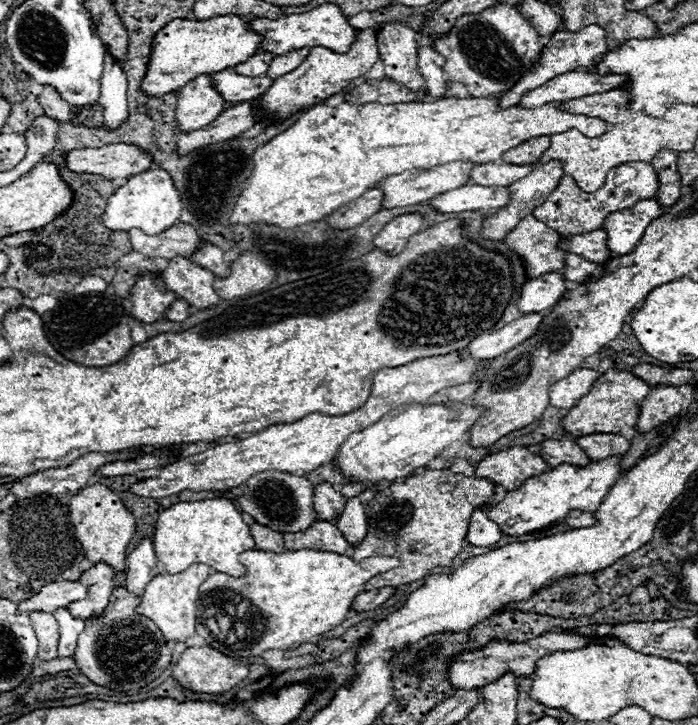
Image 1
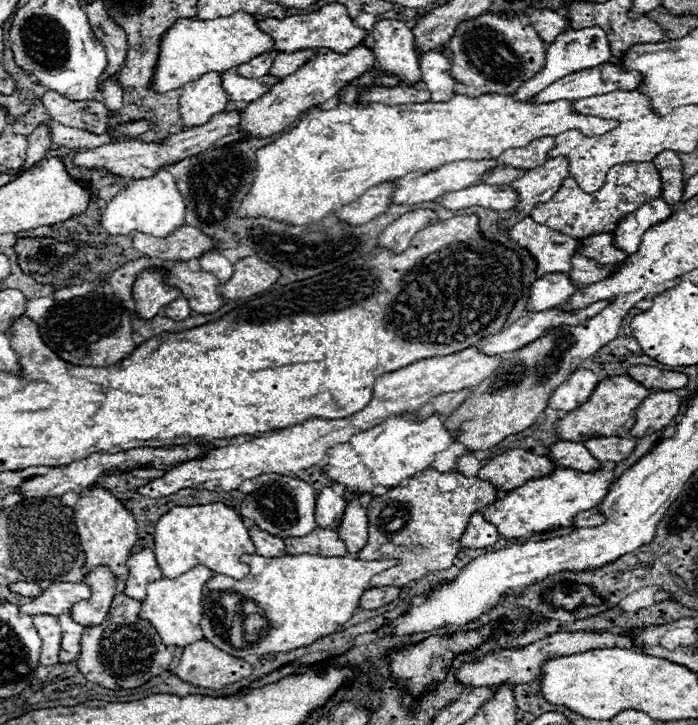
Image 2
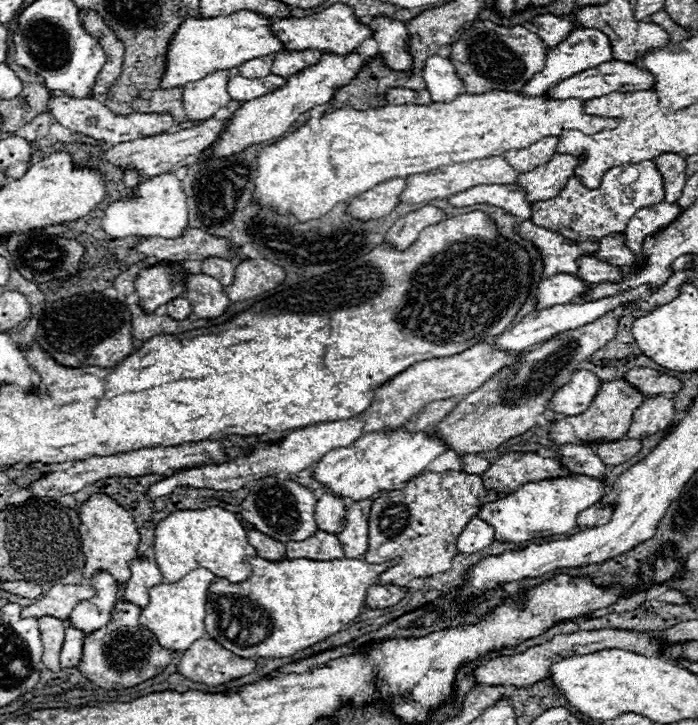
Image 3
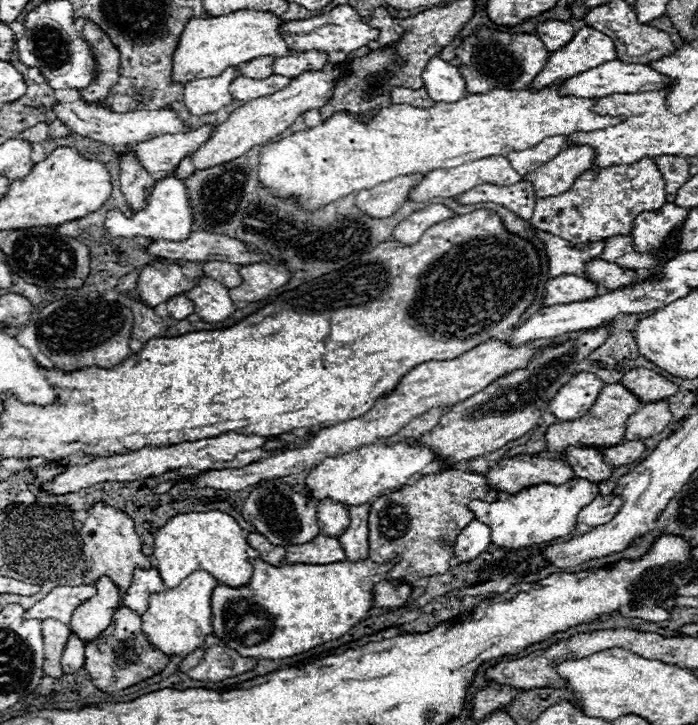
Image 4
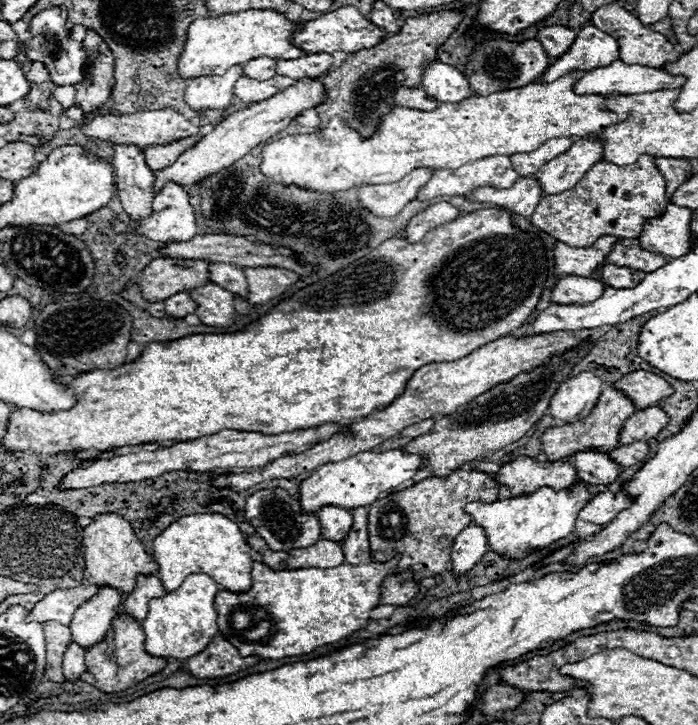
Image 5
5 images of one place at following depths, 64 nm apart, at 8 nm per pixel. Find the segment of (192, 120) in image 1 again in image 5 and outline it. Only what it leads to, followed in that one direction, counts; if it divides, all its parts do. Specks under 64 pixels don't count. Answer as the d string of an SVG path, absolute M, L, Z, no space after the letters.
M232 66L222 76L198 76L192 78L186 88L186 100L194 110L220 110L232 102L234 84L244 76L242 66Z

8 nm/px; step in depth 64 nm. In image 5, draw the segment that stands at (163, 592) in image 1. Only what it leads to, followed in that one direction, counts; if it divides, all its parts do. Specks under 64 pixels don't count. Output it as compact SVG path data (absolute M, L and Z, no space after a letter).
M194 574L188 576L178 590L150 600L148 616L142 622L142 630L146 634L146 652L150 652L150 656L164 656L174 660L186 660L188 656L202 652L218 634L218 614L214 610L214 598L218 592L220 586L210 576Z

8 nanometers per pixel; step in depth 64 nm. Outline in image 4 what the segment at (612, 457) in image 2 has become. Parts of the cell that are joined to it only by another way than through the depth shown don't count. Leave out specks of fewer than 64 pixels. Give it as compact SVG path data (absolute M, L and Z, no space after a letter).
M634 440L634 442L624 442L612 448L602 448L600 452L604 454L604 460L610 462L612 466L622 466L622 464L632 464L636 462L642 454L644 454L646 446L642 440Z

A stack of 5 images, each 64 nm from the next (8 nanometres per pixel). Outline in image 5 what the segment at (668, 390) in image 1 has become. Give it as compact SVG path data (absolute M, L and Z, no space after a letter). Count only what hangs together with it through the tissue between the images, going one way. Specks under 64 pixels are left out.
M650 406L646 410L640 410L640 412L634 412L626 422L624 422L624 428L620 432L620 446L624 444L632 444L632 442L638 442L638 440L650 440L652 436L656 436L666 424L668 424L668 416L662 408L658 406Z

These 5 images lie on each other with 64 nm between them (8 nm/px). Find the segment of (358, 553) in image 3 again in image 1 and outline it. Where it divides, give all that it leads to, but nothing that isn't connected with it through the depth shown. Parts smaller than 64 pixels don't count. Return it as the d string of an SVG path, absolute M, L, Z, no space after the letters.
M376 486L368 488L366 492L362 492L360 496L354 496L346 502L344 506L344 512L340 514L336 526L340 528L342 536L348 540L348 544L352 548L356 548L364 538L366 538L366 532L368 532L368 522L366 522L366 512L364 512L364 506L368 504L368 498L372 498L376 492Z

